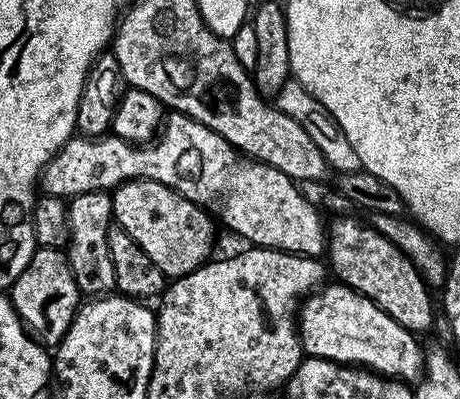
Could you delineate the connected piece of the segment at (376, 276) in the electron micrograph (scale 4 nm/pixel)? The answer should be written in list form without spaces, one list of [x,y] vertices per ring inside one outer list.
[[[346,218],[335,219],[338,221],[328,228],[328,264],[333,275],[335,272],[341,283],[373,300],[409,332],[422,334],[434,320],[434,308],[430,305],[431,289],[422,273],[387,236],[380,235],[369,223],[342,219]]]

